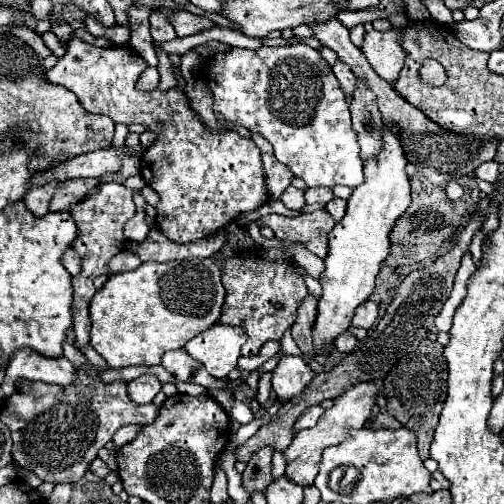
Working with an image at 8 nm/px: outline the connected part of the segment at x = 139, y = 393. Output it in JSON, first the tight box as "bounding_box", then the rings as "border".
{"bounding_box":[128,374,162,404],"border":[[[144,374],[132,382],[128,382],[128,394],[130,400],[136,404],[148,404],[154,400],[154,396],[162,390],[162,382],[152,376],[152,374]]]}

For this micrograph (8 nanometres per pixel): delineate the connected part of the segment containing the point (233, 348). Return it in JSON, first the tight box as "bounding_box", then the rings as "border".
{"bounding_box":[184,322,244,378],"border":[[[218,322],[214,328],[194,336],[184,348],[192,358],[198,358],[206,366],[208,374],[214,378],[226,378],[228,372],[236,368],[236,360],[244,342],[244,328]]]}

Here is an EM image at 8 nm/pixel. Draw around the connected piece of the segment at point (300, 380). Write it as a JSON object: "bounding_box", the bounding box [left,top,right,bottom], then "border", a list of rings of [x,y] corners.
{"bounding_box":[272,356,316,400],"border":[[[284,356],[274,368],[272,390],[280,400],[290,400],[306,390],[316,372],[298,356]]]}

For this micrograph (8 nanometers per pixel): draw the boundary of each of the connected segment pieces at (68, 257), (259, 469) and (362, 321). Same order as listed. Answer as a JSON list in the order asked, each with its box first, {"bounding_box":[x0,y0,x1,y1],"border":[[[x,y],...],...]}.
[{"bounding_box":[62,248,80,276],"border":[[[68,248],[66,252],[64,252],[64,256],[62,256],[62,264],[64,264],[64,268],[72,274],[72,276],[76,276],[78,272],[80,272],[80,256],[72,250],[72,248]]]},{"bounding_box":[242,448,274,494],"border":[[[262,448],[246,464],[246,470],[242,472],[242,484],[250,494],[264,492],[264,488],[272,482],[272,476],[270,476],[272,452],[274,452],[272,448]]]},{"bounding_box":[352,300,378,330],"border":[[[366,300],[364,304],[360,304],[360,306],[356,308],[356,314],[354,314],[354,318],[352,318],[352,326],[356,326],[356,328],[366,328],[366,330],[368,330],[368,328],[374,324],[376,316],[378,316],[378,306],[376,306],[372,300]]]}]

